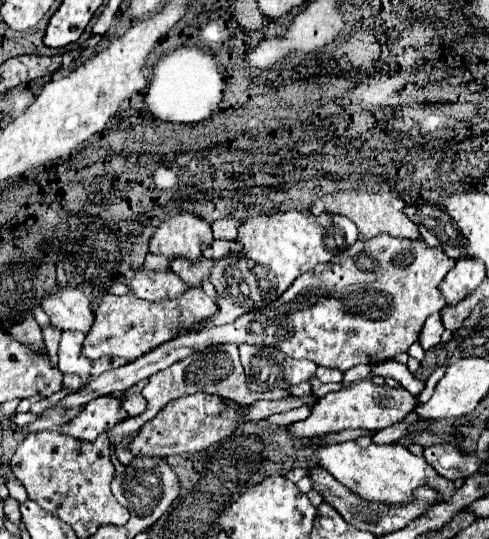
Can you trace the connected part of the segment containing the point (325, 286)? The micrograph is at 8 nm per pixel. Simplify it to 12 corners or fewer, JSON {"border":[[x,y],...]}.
{"border":[[360,238],[266,308],[184,332],[56,406],[212,344],[374,366],[446,306],[442,248]]}

